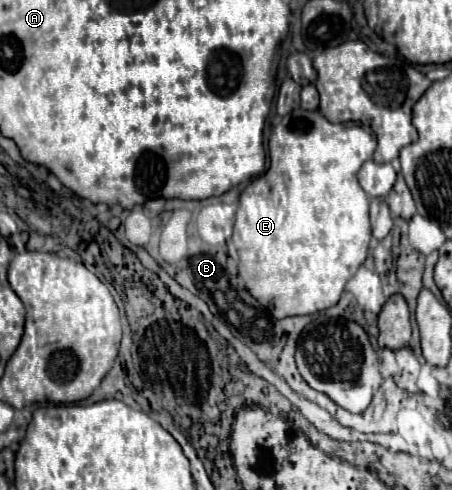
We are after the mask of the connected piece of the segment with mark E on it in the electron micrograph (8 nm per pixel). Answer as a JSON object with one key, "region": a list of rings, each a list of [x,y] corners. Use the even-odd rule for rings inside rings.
{"region":[[[295,109],[273,129],[268,141],[271,167],[239,197],[233,243],[247,273],[249,293],[277,319],[309,315],[333,307],[345,283],[363,265],[371,241],[369,197],[357,181],[361,165],[373,157],[377,137],[361,123],[329,123],[319,111]]]}

